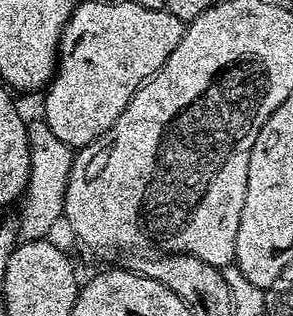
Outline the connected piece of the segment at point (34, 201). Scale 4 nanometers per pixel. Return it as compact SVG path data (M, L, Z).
M45 120L27 122L27 139L31 153L31 171L27 181L27 192L21 199L17 234L24 242L38 242L46 239L55 225L60 225L65 204L65 188L69 184L69 172L75 159L72 147L65 145L57 136L53 136L53 128Z

